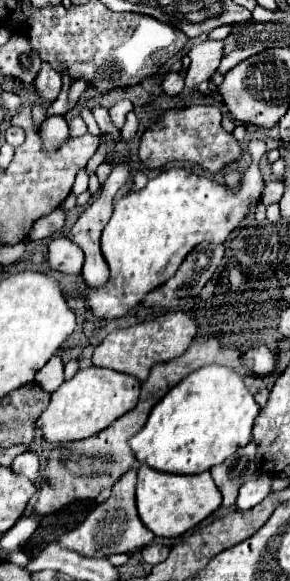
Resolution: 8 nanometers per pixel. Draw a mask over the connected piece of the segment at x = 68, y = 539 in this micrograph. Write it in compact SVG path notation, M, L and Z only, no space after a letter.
M130 467L124 477L118 479L118 483L112 487L112 495L96 505L96 509L72 531L64 533L58 543L62 543L64 549L74 549L76 553L86 553L86 557L110 557L114 553L134 553L136 549L142 549L144 545L154 541L154 533L144 527L144 523L138 517L136 511L136 467Z

